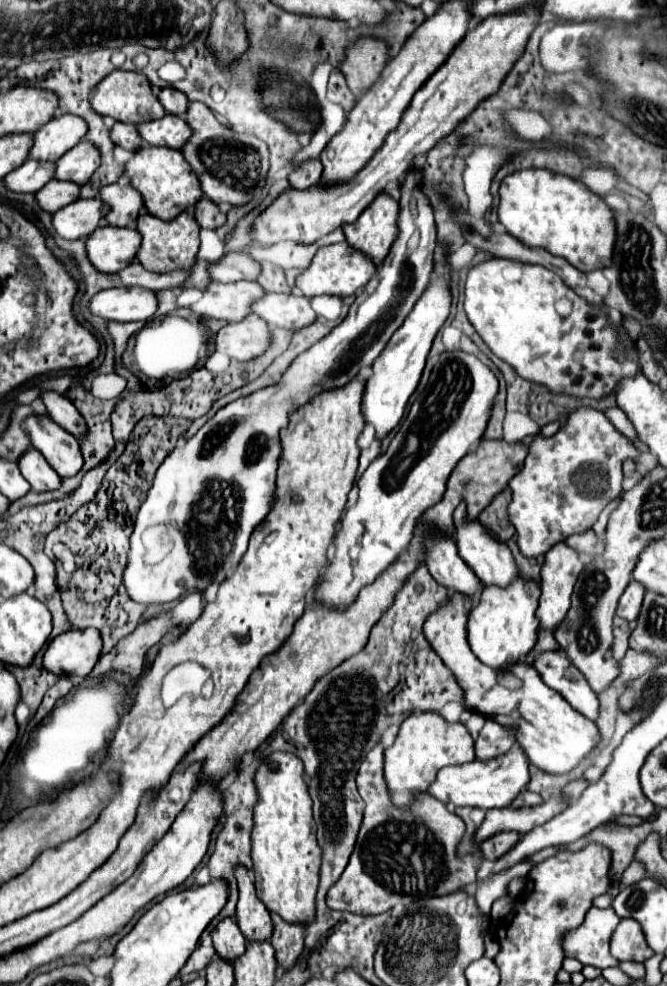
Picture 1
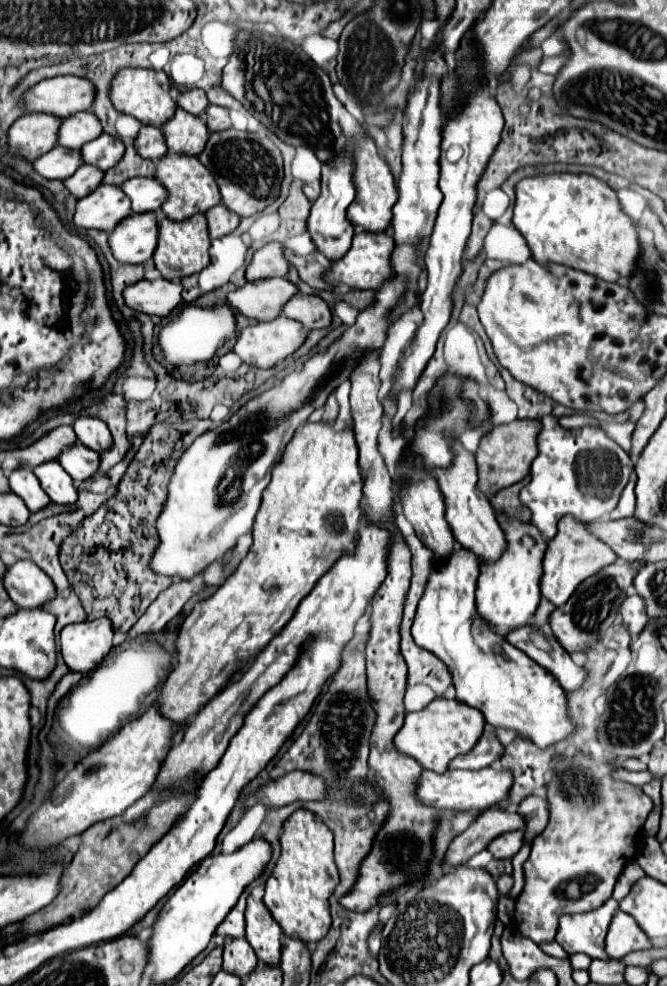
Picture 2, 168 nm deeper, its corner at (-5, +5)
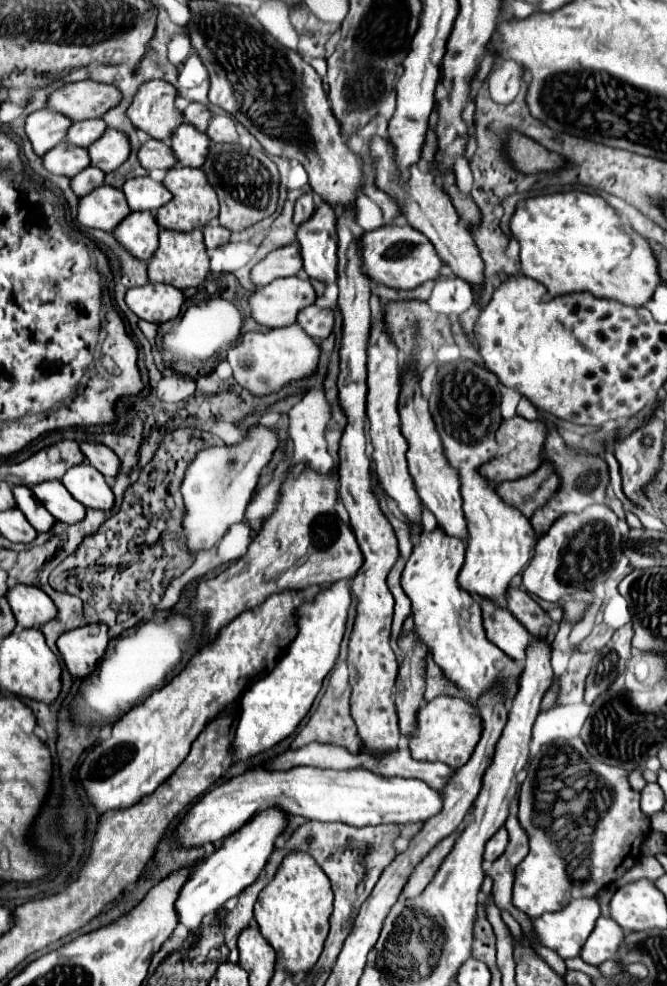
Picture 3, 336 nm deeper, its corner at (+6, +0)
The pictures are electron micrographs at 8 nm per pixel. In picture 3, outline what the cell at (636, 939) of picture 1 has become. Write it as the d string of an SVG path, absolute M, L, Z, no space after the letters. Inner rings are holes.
M599 917L579 957L589 965L601 965L603 961L613 959L617 955L617 949L621 947L623 939L625 933L613 919Z

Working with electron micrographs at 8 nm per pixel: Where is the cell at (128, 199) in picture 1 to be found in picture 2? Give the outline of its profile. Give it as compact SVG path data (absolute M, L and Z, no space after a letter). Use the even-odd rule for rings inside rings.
M132 178L122 184L124 194L132 202L132 212L158 210L168 198L166 188L156 178Z

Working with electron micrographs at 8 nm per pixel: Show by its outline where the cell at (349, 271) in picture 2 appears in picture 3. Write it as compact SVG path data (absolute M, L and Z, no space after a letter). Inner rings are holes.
M383 225L375 231L363 233L359 241L359 257L363 273L371 281L393 289L415 289L423 281L439 277L441 267L431 241L411 225Z

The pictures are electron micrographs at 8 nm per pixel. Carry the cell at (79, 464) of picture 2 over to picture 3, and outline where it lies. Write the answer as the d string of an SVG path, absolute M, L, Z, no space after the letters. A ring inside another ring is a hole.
M89 461L67 469L61 481L67 487L67 491L85 507L93 507L93 509L113 507L111 487L107 485L105 477L101 477L101 473L97 473L97 469L89 465Z

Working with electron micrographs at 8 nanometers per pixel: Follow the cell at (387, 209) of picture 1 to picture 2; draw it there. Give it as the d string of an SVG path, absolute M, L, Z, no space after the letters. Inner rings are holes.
M238 30L234 36L234 52L224 66L222 88L242 102L242 106L282 142L314 148L320 162L330 162L336 154L350 148L356 198L348 206L348 220L368 232L384 232L390 226L392 206L398 200L398 192L386 160L378 156L376 144L362 124L348 114L334 96L326 72L316 66L298 44L282 36Z

